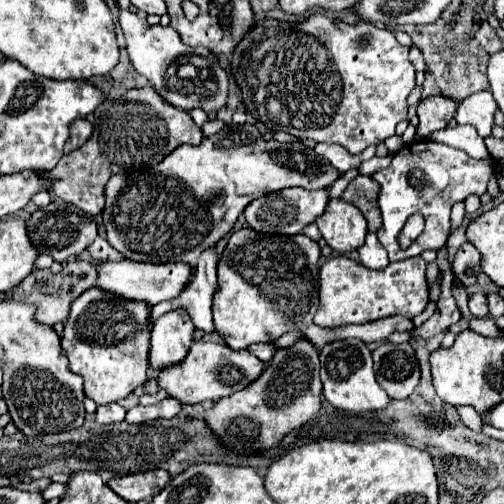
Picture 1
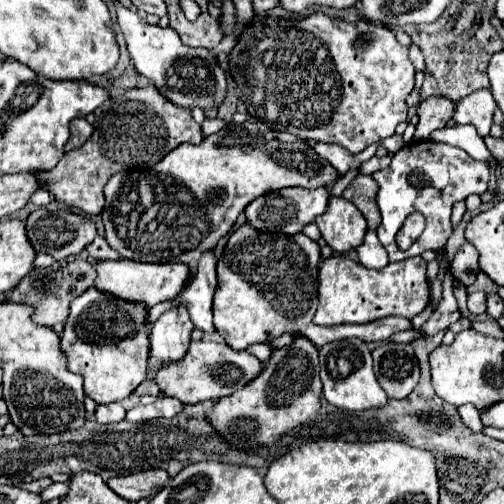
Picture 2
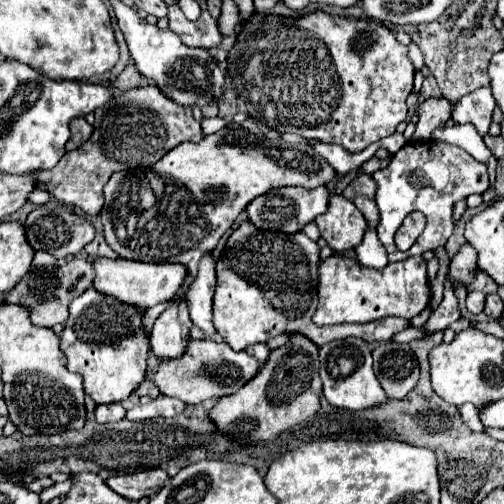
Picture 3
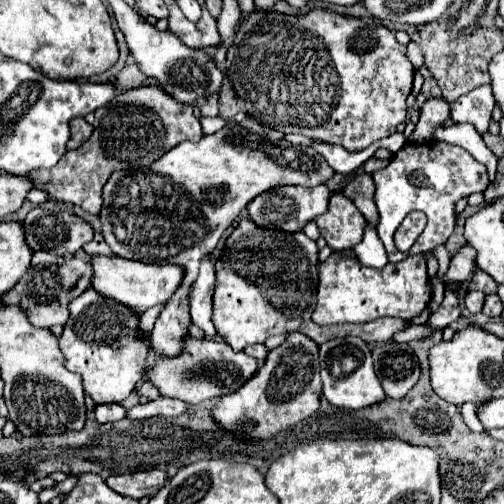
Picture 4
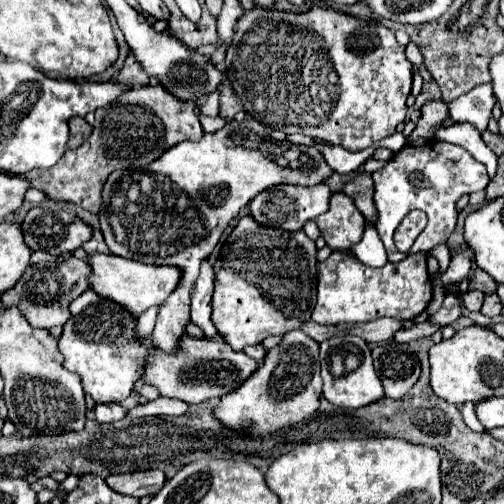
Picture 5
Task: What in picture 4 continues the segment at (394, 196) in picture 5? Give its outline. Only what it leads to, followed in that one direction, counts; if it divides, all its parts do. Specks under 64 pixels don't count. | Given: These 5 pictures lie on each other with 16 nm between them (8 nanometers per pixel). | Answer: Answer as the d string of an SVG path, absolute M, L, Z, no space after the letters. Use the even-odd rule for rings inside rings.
M430 140L422 146L406 144L400 152L396 152L390 158L388 166L374 172L372 178L376 184L374 202L380 214L376 230L380 240L384 242L390 262L400 262L410 254L430 252L436 246L446 244L448 236L454 230L454 204L462 196L470 196L474 192L486 190L486 186L490 184L484 164L474 160L464 148L436 140ZM412 210L422 210L428 216L428 224L414 242L414 246L408 252L400 252L394 246L394 232L402 224L404 216L410 214Z

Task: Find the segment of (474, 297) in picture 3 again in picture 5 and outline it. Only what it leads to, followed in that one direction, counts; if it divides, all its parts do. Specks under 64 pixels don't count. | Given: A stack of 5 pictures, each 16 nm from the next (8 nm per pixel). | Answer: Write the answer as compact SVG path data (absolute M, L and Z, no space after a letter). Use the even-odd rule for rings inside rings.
M468 290L468 292L462 294L462 304L470 312L478 312L480 306L482 306L482 298L484 298L484 294L480 290Z

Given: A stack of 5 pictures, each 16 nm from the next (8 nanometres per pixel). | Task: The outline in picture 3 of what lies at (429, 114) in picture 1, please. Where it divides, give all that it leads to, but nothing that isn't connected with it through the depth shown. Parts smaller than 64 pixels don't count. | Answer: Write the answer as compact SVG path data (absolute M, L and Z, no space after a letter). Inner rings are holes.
M428 98L420 108L420 120L416 124L416 130L412 134L412 142L426 142L430 140L432 132L438 126L444 126L446 120L450 120L450 112L452 112L452 104L444 98Z

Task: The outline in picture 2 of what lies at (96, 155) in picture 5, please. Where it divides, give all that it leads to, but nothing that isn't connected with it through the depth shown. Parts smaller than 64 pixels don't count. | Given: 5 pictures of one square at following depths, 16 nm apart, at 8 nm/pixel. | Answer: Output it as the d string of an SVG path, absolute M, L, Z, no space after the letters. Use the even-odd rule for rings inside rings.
M154 86L126 90L96 108L94 116L94 132L82 148L66 152L56 168L48 172L34 172L34 176L46 184L50 194L70 206L82 208L86 214L100 214L104 208L102 188L112 174L134 168L152 168L174 150L176 144L198 144L202 140L200 124L192 118L190 108L172 104Z

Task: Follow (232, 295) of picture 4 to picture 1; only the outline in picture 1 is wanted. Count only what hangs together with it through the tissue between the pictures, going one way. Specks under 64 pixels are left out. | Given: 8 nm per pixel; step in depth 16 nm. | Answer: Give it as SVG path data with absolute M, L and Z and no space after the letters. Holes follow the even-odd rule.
M250 226L236 230L218 262L218 288L214 294L214 326L232 350L244 350L256 342L272 342L290 330L300 330L316 314L318 304L320 246L304 234L260 234Z

